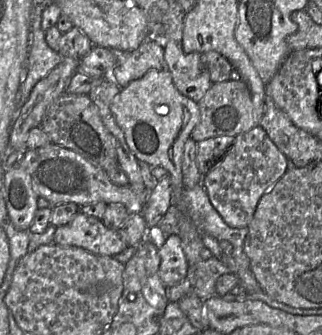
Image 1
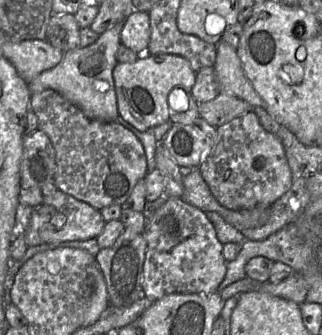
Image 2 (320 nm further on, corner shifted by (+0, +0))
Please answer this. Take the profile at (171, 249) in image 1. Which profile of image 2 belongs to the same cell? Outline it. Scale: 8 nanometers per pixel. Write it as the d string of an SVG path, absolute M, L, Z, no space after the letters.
M168 197L152 216L147 217L144 230L147 248L143 265L143 295L153 301L162 297L181 294L211 294L217 291L226 274L227 262L223 257L223 245L216 236L213 224L204 211L180 197Z

